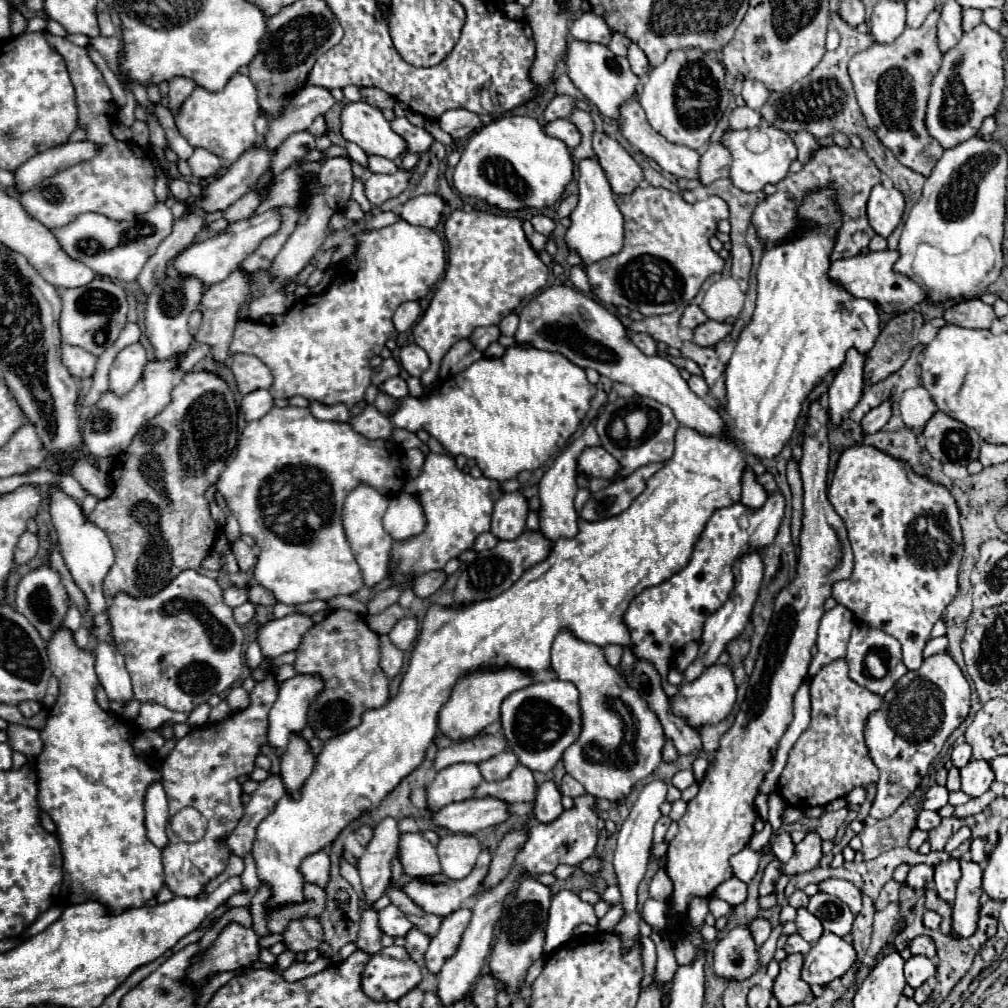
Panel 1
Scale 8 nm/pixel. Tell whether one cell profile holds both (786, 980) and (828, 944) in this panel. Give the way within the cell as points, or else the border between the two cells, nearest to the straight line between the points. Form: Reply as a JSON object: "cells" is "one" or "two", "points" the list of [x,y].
{"cells":"two","points":[[805,955],[803,961],[803,968],[801,971],[801,977],[802,980],[804,980],[804,982],[807,982],[813,989]]}

